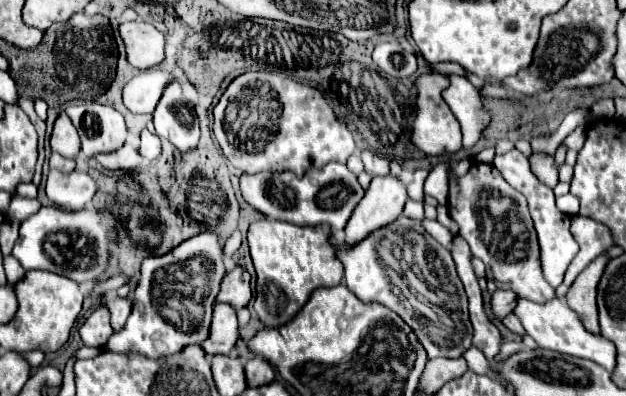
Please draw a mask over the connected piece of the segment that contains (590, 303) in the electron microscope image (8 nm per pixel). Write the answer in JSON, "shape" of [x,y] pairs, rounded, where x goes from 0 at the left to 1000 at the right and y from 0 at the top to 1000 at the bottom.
{"shape":[[[974,644],[952,649],[917,710],[904,745],[904,765],[917,780],[933,816],[933,826],[946,841],[955,841],[955,770],[952,770],[952,725],[958,715],[958,694],[965,694],[965,674],[971,669]]]}

